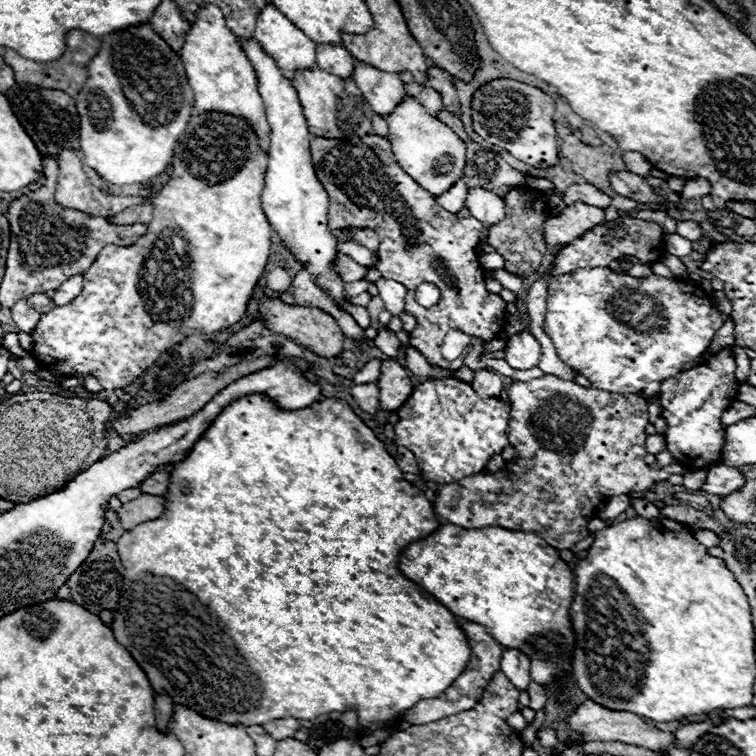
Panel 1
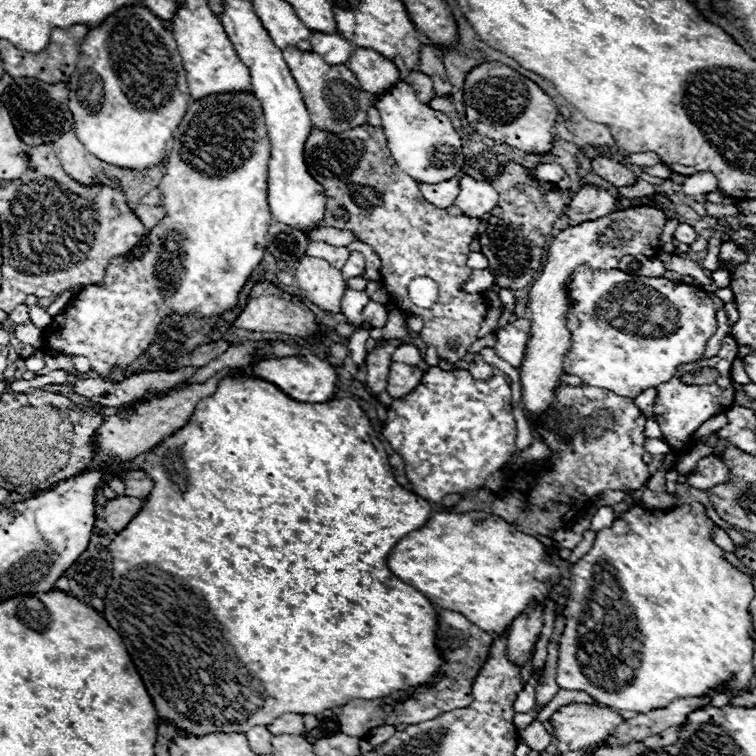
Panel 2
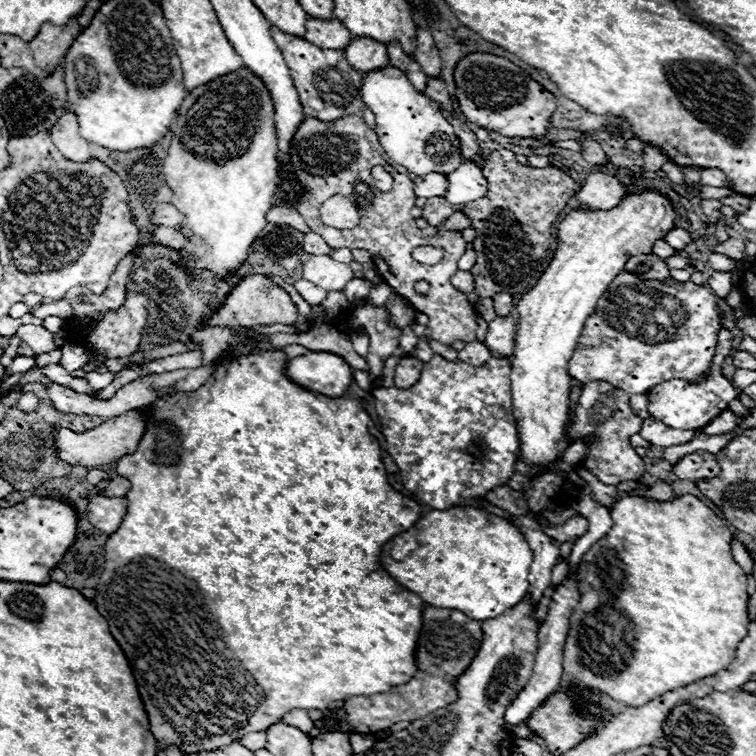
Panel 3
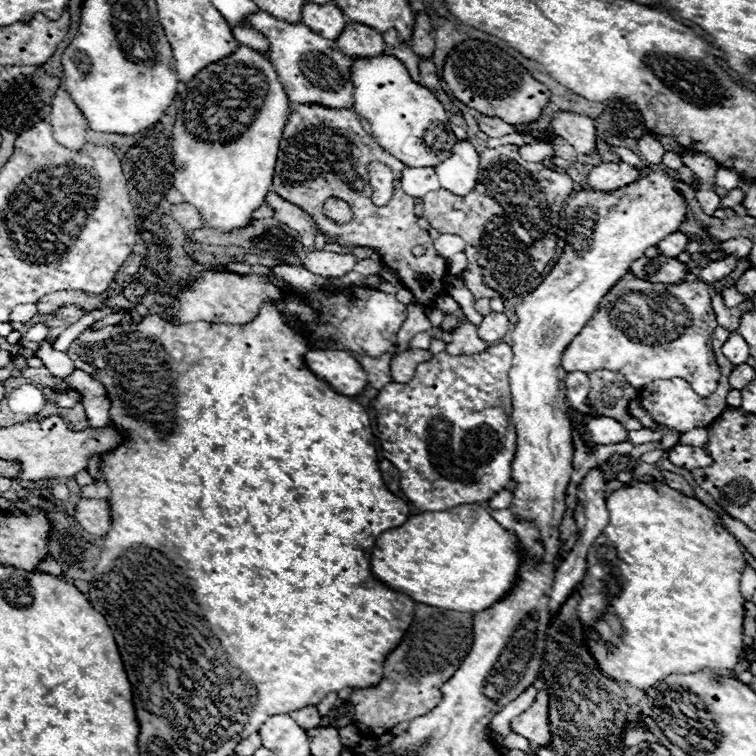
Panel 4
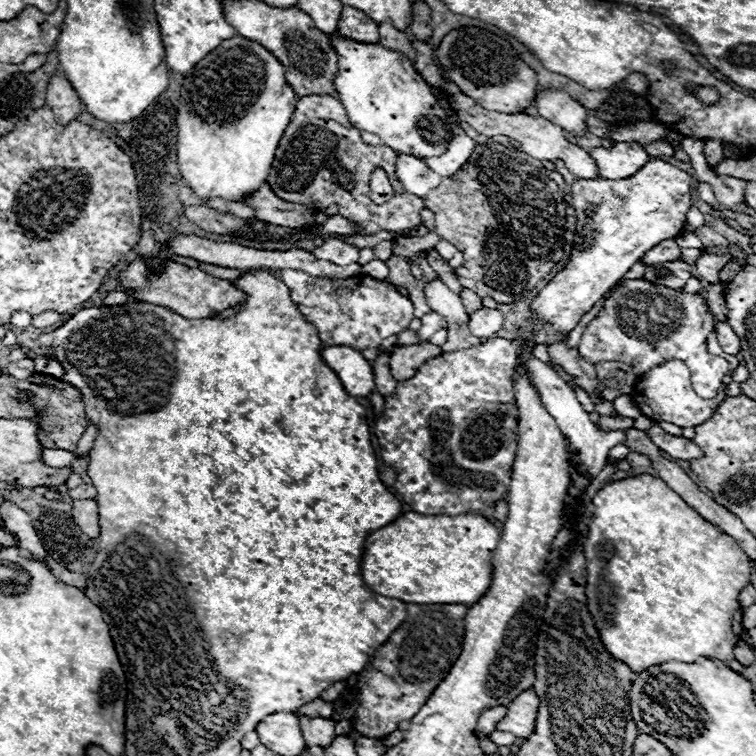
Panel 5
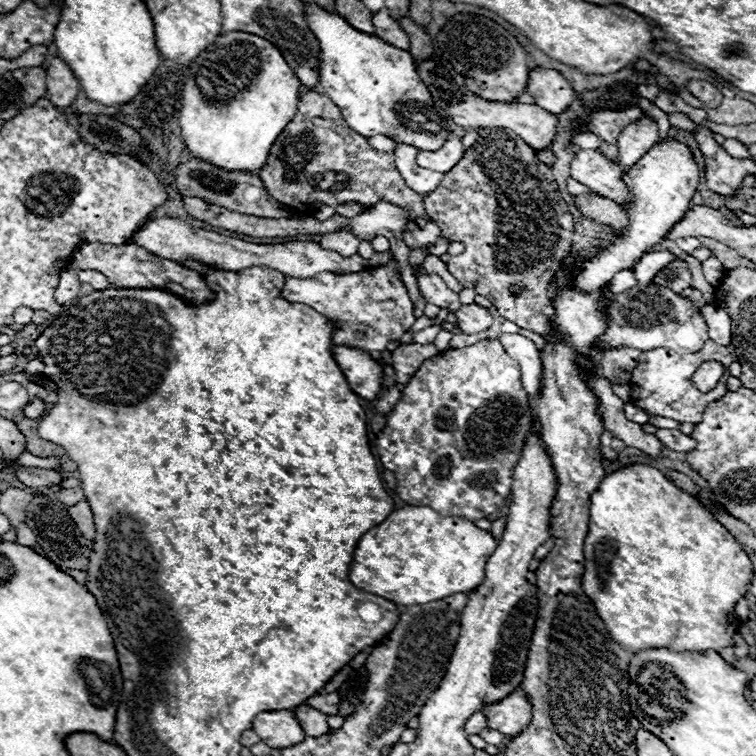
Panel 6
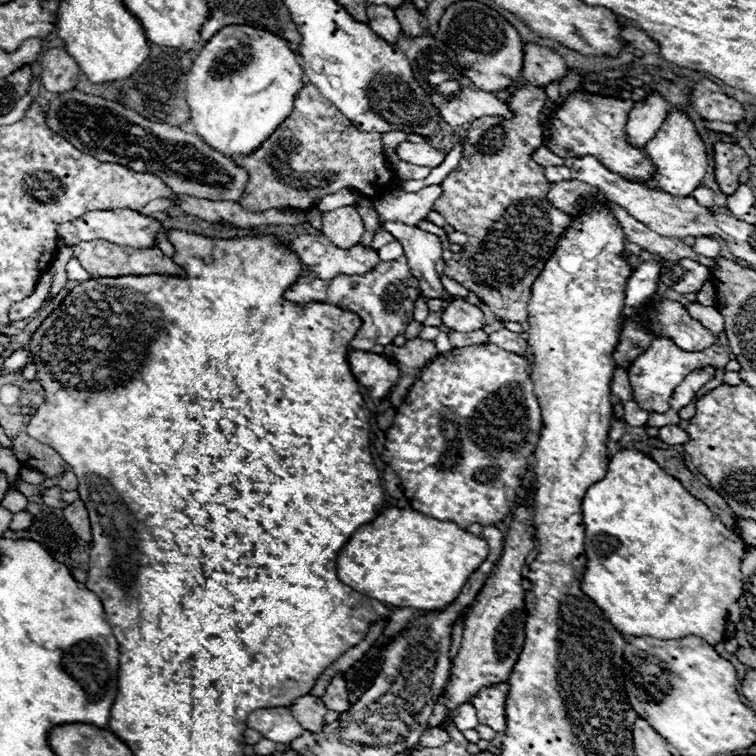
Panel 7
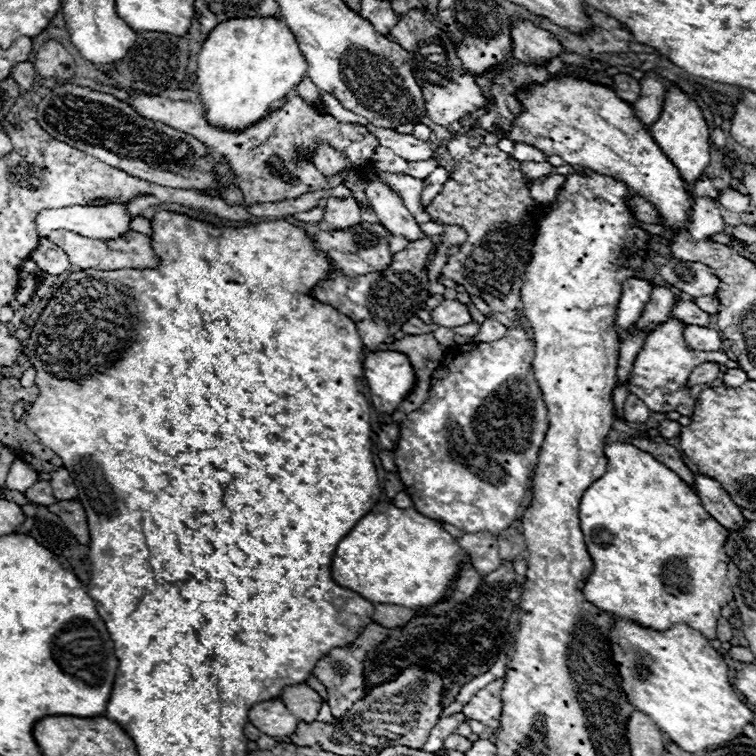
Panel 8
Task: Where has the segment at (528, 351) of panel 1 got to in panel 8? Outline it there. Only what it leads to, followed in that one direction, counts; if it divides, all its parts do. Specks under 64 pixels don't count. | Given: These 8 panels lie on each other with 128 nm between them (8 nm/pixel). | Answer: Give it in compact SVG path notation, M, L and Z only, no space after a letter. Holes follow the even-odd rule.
M444 300L434 310L430 310L432 322L444 328L456 328L462 324L472 322L468 308L458 300Z

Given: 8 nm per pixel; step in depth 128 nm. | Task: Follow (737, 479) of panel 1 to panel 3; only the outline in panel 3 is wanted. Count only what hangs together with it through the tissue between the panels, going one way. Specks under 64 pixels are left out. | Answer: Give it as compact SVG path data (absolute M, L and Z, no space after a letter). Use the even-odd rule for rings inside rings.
M698 450L692 454L686 454L674 464L674 474L678 474L682 480L700 480L700 478L714 478L718 474L720 466L714 458L714 454Z

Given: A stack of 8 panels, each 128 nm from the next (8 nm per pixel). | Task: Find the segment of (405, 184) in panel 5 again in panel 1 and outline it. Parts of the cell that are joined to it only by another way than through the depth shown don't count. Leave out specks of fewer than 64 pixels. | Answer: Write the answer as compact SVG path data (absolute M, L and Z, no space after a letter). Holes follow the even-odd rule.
M458 180L458 182L454 182L454 186L450 186L450 188L448 188L446 192L442 192L440 196L434 196L434 200L436 200L438 206L442 206L442 208L454 212L454 214L458 214L460 208L464 208L466 194L468 194L466 184L464 184L462 180Z

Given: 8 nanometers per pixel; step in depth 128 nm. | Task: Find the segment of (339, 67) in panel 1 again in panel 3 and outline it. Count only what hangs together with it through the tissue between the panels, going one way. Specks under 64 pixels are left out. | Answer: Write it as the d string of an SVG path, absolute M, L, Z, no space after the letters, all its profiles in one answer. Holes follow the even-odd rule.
M308 18L306 20L306 38L322 48L344 50L346 44L352 40L352 34L348 34L346 26L342 26L342 22L338 22L336 18L332 18L332 20Z

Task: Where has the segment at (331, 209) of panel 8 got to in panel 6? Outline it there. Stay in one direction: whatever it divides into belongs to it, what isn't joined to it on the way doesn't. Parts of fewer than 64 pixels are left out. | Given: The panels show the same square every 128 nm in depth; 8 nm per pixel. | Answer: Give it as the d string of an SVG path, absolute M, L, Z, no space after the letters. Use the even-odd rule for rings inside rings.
M346 226L342 230L336 230L336 232L330 232L330 234L324 234L322 240L320 240L320 246L326 248L326 250L334 250L338 252L340 256L352 256L358 252L358 236Z

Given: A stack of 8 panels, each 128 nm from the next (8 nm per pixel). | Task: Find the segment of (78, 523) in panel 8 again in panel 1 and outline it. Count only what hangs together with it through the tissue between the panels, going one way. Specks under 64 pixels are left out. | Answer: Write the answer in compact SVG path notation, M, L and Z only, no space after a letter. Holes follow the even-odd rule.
M140 494L138 498L122 504L122 508L116 512L120 526L124 530L134 528L140 522L154 520L162 514L164 510L164 500L162 496L152 496L152 494Z

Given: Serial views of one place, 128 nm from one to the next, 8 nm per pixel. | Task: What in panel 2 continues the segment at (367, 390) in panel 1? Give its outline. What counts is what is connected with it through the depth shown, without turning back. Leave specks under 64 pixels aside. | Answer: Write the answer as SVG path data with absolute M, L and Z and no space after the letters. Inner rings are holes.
M378 340L374 350L366 354L366 384L368 390L378 396L382 390L386 390L386 378L392 364L394 350L402 346L400 340Z

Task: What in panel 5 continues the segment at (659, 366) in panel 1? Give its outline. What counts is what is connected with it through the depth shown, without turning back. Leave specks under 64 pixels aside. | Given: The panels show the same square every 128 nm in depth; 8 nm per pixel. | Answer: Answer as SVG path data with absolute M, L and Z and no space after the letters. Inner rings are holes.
M630 280L612 292L602 312L586 326L578 350L580 358L594 364L604 360L630 362L636 376L664 360L678 358L692 372L694 392L702 398L714 398L722 388L722 378L730 372L730 364L720 356L708 354L706 338L712 328L714 316L700 294L686 294L646 280Z

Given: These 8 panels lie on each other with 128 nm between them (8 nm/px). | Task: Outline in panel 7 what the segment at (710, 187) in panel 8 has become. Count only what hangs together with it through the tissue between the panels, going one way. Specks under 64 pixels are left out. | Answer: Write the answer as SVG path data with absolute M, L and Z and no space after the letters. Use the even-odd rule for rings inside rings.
M700 184L690 196L696 198L696 202L702 204L702 206L706 206L706 208L712 208L714 206L714 192L708 186L704 186L704 184Z

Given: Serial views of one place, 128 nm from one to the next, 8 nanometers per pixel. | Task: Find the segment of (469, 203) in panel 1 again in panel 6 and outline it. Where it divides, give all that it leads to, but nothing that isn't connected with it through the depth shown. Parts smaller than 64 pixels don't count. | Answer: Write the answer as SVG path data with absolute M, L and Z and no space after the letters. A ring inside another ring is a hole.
M452 136L450 140L444 142L442 148L438 148L438 150L434 150L434 152L418 150L418 154L416 154L416 164L422 166L422 168L428 168L428 170L446 174L448 170L454 168L454 164L458 164L458 160L462 158L462 154L464 154L464 148L462 148L460 138Z

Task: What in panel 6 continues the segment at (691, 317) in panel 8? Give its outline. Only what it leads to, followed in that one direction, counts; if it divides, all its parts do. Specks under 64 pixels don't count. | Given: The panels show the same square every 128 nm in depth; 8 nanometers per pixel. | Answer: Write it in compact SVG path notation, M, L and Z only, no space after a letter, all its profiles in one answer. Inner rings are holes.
M700 306L700 314L704 316L706 324L708 324L708 330L710 330L710 338L718 344L724 344L728 346L730 340L732 340L732 328L730 328L730 316L722 310L722 308L716 308L716 306Z

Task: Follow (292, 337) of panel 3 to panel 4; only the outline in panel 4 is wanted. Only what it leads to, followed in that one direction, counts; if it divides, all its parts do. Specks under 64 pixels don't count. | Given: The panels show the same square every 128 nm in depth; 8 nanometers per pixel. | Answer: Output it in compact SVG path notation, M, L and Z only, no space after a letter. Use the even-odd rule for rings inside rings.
M392 346L386 354L382 354L380 358L370 358L370 356L356 356L358 362L362 364L362 368L366 370L368 374L368 382L372 388L380 390L384 388L386 384L392 382L392 376L390 376L390 360L392 360L392 354L396 352L396 346Z

